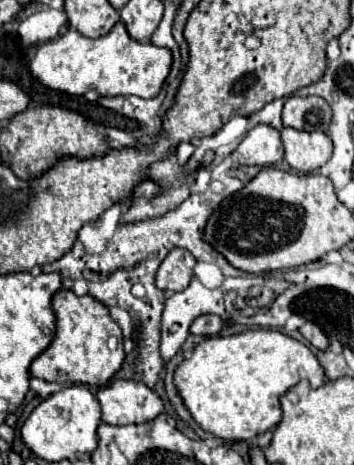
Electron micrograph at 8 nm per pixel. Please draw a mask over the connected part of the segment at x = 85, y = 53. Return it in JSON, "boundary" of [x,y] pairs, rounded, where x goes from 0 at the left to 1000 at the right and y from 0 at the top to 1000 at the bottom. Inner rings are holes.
{"boundary":[[[328,47],[299,77],[271,86],[192,60],[169,82],[107,99],[79,133],[79,155],[130,189],[209,206],[237,206],[249,194],[271,194],[282,206],[379,202],[395,211],[435,211],[480,155],[480,138],[486,116],[475,103],[384,90],[362,77],[350,47]]]}

